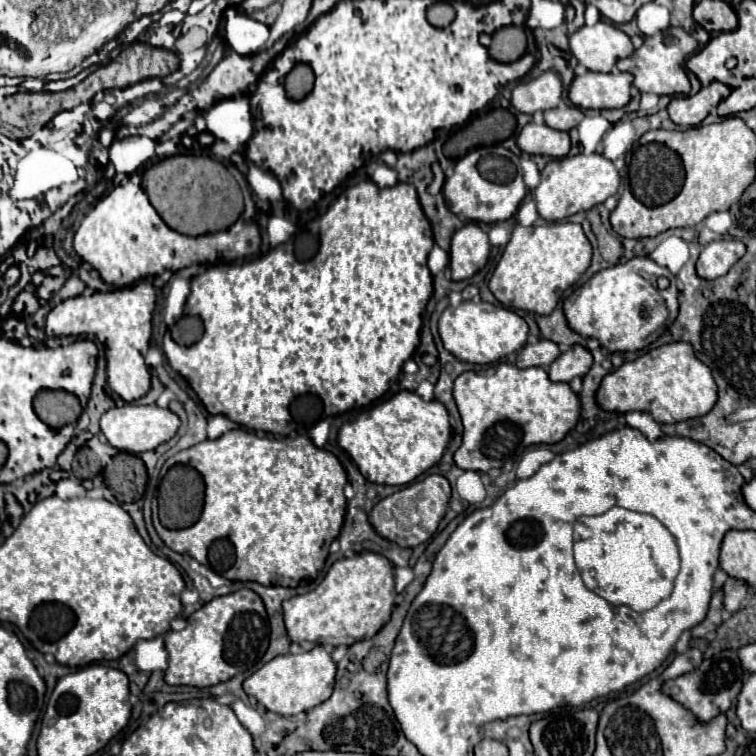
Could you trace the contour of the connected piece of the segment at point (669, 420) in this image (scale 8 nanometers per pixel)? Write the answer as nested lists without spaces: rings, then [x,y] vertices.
[[[673,342],[649,350],[641,358],[625,362],[615,372],[607,374],[597,390],[597,402],[609,412],[647,412],[655,418],[657,424],[675,424],[703,416],[711,410],[711,406],[715,404],[715,382],[711,378],[711,370],[707,370],[707,366],[703,366],[703,362],[699,362],[695,354],[691,354],[691,346],[687,346],[687,342]]]

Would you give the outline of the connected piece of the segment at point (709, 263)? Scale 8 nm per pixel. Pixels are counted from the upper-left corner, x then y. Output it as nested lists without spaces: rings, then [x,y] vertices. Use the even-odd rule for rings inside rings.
[[[715,240],[709,242],[697,260],[697,276],[703,280],[715,280],[745,254],[745,246],[737,240]]]

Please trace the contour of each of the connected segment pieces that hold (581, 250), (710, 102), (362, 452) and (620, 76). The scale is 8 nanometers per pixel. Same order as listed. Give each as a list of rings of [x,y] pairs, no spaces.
[[[568,220],[529,228],[517,224],[497,268],[493,270],[489,290],[509,310],[551,314],[563,292],[571,288],[589,268],[589,262],[591,244],[583,234],[581,224],[573,224]]]
[[[711,82],[695,96],[675,96],[667,106],[669,118],[679,126],[697,126],[723,98],[727,98],[729,92],[729,86],[721,82]]]
[[[403,390],[393,398],[361,412],[355,422],[341,426],[339,446],[353,458],[359,472],[373,484],[403,486],[441,460],[451,438],[449,414],[441,402],[425,402],[415,392]]]
[[[578,64],[569,88],[569,100],[577,108],[591,110],[623,108],[631,98],[629,90],[631,90],[631,74],[621,72],[617,67],[607,74],[591,72]]]

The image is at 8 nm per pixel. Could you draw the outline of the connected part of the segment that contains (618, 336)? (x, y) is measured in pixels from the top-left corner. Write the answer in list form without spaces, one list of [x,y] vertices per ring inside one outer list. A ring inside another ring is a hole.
[[[637,256],[625,264],[599,270],[565,298],[563,312],[573,332],[585,338],[597,338],[601,348],[609,352],[635,352],[649,346],[675,322],[679,312],[679,292],[675,276],[667,268],[657,266],[647,256]],[[659,278],[669,278],[669,286],[661,288]]]

